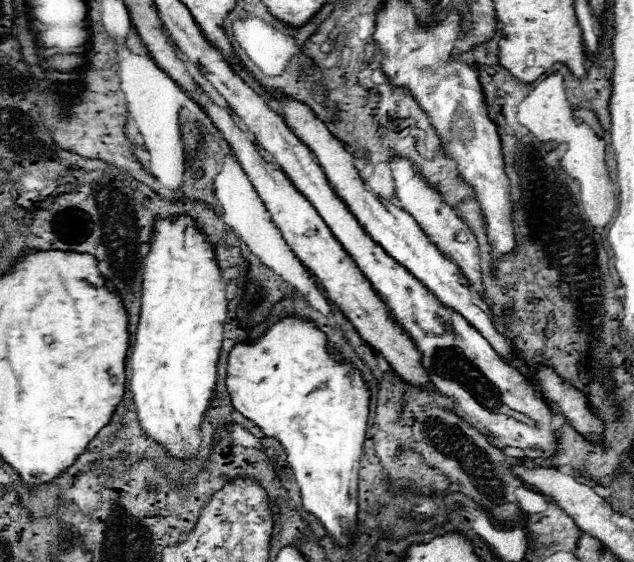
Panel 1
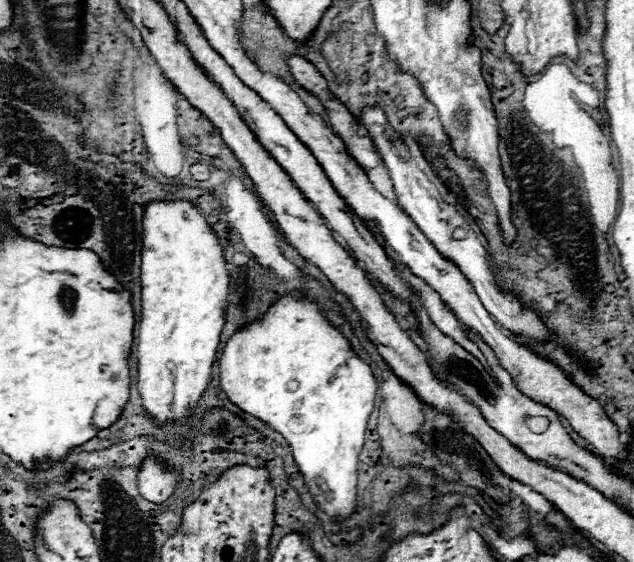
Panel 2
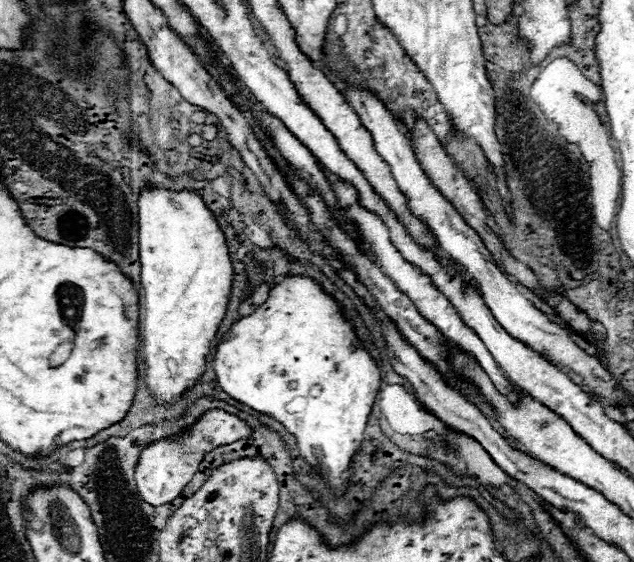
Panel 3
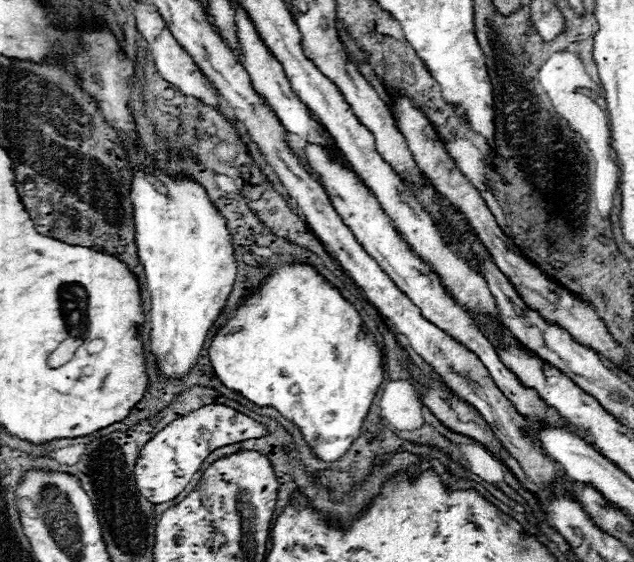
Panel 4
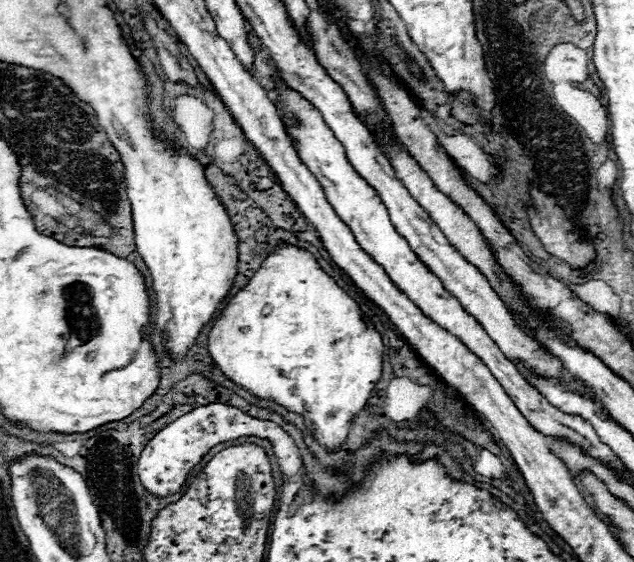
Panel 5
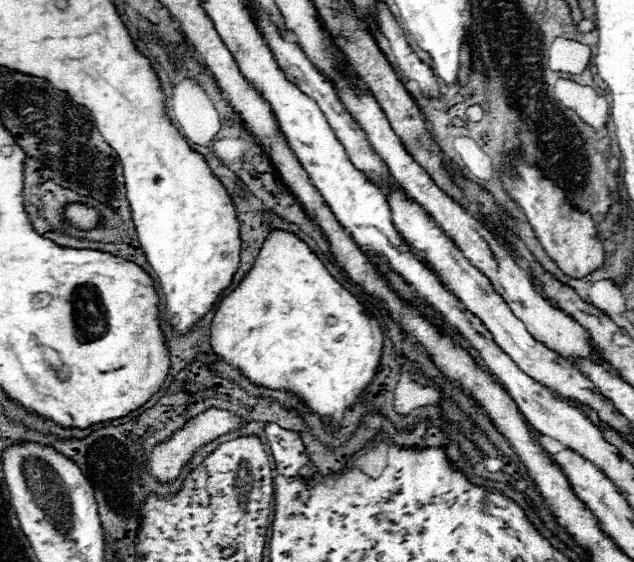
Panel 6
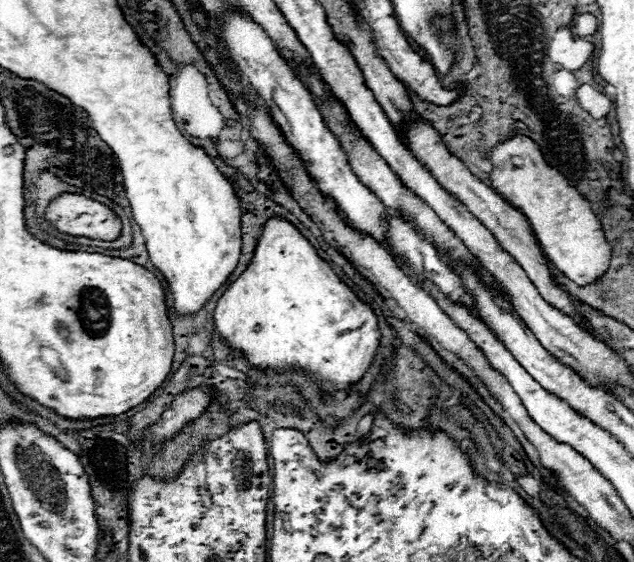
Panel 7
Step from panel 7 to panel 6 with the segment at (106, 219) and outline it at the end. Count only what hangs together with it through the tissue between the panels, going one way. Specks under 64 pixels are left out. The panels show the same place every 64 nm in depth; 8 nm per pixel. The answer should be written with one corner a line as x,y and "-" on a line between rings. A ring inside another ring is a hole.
72,204
68,206
66,210
66,218
70,220
72,226
78,226
78,228
94,228
98,224
98,212
92,210
92,208
86,208
82,204

